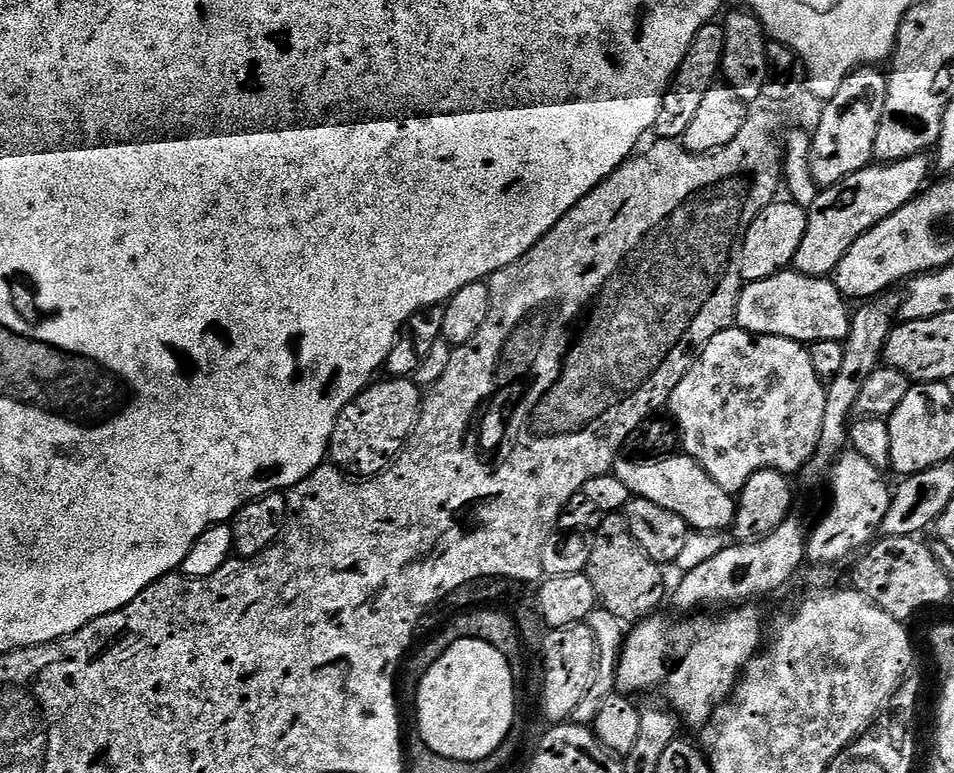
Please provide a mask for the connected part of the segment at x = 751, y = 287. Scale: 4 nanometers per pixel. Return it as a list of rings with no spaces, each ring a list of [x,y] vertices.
[[[785,270],[770,278],[745,283],[740,289],[735,327],[759,336],[785,336],[801,342],[817,340],[845,341],[852,325],[849,301],[831,279],[802,276]]]

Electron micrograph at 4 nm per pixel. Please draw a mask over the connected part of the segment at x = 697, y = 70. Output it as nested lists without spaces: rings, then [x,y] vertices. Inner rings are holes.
[[[719,23],[702,26],[702,30],[694,34],[694,42],[690,42],[690,50],[686,50],[686,58],[682,58],[682,66],[678,66],[675,78],[668,85],[668,93],[662,98],[654,129],[659,139],[679,141],[686,134],[690,122],[694,122],[694,117],[702,107],[702,98],[706,98],[706,90],[710,90],[717,83],[723,49],[724,30]]]

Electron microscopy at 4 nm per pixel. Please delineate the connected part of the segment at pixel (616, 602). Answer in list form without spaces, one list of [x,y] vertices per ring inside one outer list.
[[[605,515],[601,525],[598,526],[592,536],[590,562],[586,569],[586,575],[590,578],[590,582],[596,591],[599,607],[610,610],[610,614],[617,616],[622,622],[629,622],[628,620],[639,622],[648,619],[659,609],[656,607],[663,600],[666,600],[666,592],[664,596],[664,572],[665,569],[661,565],[655,564],[650,558],[650,554],[646,554],[646,550],[642,550],[642,546],[638,546],[638,542],[634,542],[634,534],[630,534],[623,515]]]

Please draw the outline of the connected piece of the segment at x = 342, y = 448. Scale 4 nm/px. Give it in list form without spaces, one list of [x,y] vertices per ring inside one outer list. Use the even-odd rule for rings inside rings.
[[[384,378],[384,381],[373,382],[356,395],[342,410],[334,426],[330,445],[330,460],[335,467],[345,474],[356,478],[371,478],[380,475],[385,468],[391,468],[396,457],[404,451],[407,443],[416,431],[416,423],[422,411],[422,388],[408,378]]]

